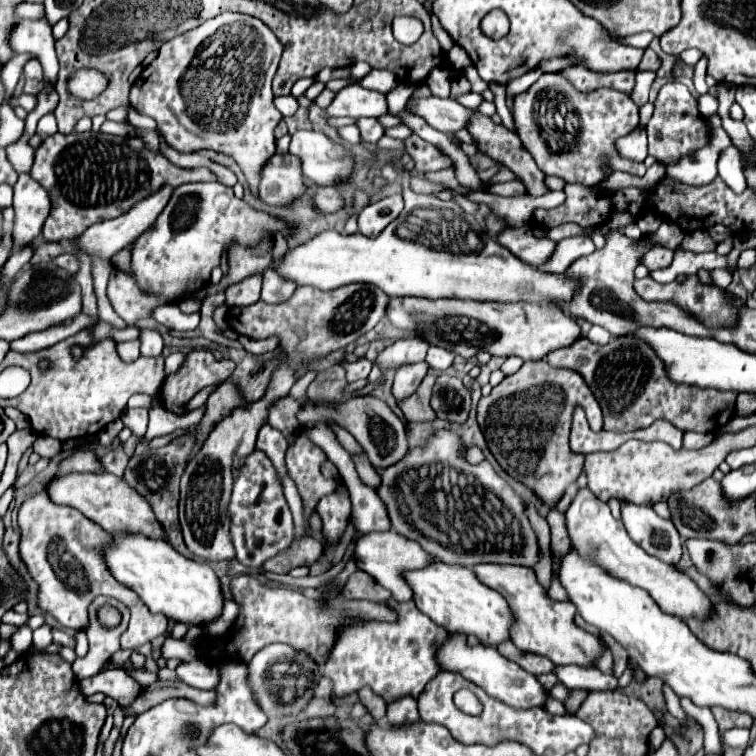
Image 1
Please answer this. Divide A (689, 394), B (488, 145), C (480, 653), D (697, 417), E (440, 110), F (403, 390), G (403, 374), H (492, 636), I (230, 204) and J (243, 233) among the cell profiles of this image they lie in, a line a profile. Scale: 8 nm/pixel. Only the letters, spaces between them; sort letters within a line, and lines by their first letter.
A D
B
C
E
F G
H
I J

